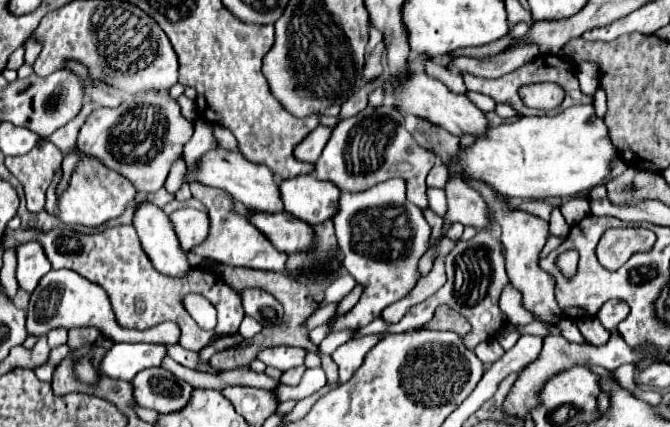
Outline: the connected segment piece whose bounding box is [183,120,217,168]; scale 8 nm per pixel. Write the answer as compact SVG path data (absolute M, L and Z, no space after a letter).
M205 120L195 122L195 134L185 144L185 150L183 150L183 158L185 158L187 166L193 168L193 164L197 164L197 160L213 148L217 148L217 140L213 138L211 122L205 122Z

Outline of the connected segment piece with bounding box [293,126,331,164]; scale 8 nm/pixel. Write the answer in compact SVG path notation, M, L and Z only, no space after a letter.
M317 126L309 136L305 136L305 140L301 140L301 144L297 144L297 148L293 150L295 158L307 164L315 164L327 144L331 136L331 128L325 126Z

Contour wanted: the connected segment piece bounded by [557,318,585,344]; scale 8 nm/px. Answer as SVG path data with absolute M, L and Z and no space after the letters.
M563 318L561 322L557 322L557 328L559 328L559 330L561 330L561 334L563 334L565 338L569 338L571 342L585 344L585 338L581 336L581 332L579 332L579 328L575 326L575 322L573 322L573 320L569 320L569 318Z

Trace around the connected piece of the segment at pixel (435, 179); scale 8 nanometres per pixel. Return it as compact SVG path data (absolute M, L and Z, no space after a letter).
M437 162L437 164L431 168L429 176L427 176L427 186L445 188L445 184L447 184L447 172L445 172L445 168L441 168L441 164Z

